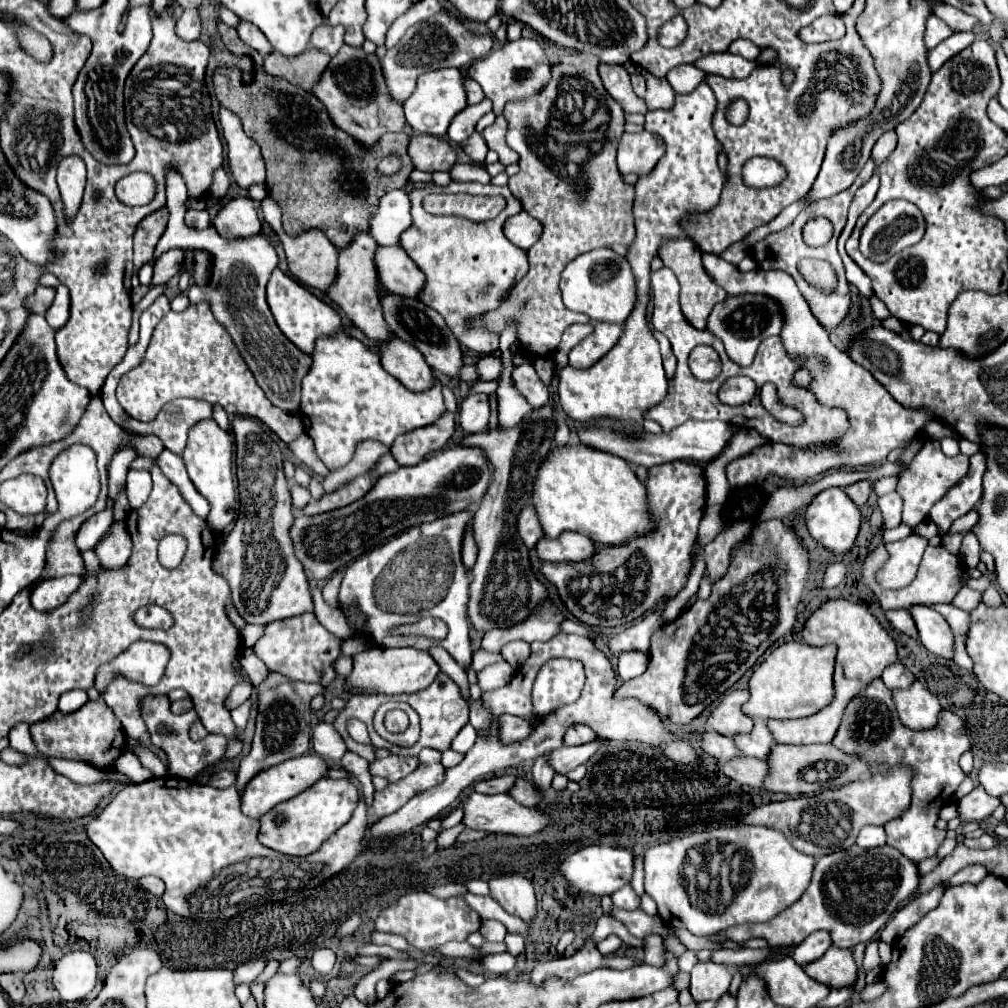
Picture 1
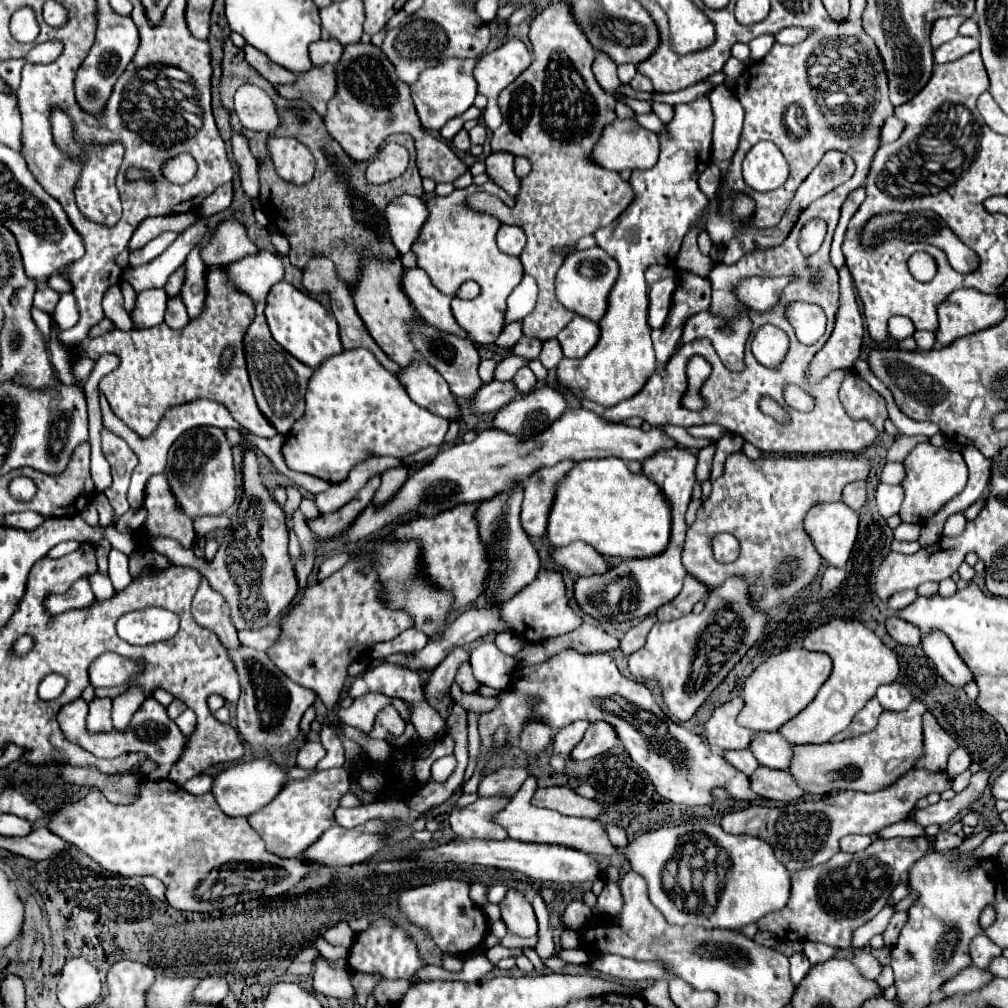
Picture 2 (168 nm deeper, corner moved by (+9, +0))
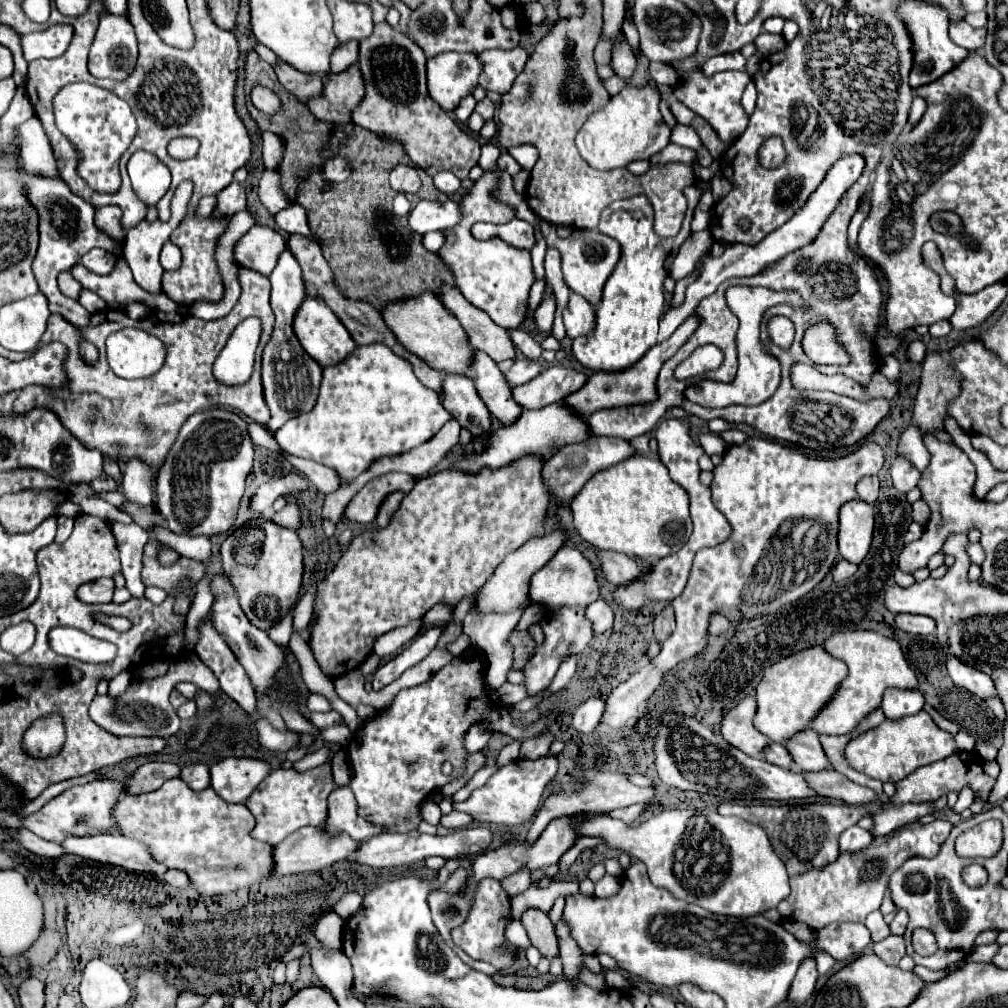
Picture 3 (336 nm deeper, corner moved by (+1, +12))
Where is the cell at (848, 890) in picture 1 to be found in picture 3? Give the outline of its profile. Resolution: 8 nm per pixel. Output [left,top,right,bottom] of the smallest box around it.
[777,820,953,930]

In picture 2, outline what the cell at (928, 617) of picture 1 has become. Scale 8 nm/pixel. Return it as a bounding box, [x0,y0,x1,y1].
[921,632,973,688]

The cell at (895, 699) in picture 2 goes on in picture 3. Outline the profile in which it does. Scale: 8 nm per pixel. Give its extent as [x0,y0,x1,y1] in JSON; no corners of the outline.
[881,688,925,718]

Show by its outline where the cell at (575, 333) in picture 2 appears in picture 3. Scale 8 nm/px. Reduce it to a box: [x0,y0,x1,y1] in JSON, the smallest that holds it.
[563,292,595,340]

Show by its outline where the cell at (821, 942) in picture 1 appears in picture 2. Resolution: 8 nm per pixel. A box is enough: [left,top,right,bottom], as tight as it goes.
[789,952,811,986]

